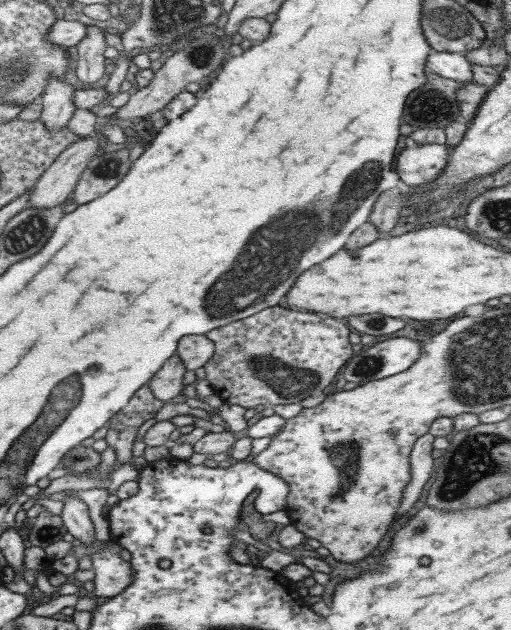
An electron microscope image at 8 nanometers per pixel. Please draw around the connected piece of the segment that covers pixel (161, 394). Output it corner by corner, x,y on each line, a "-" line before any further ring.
177,355
166,361
149,381
152,395
166,403
184,393
183,379
187,368

